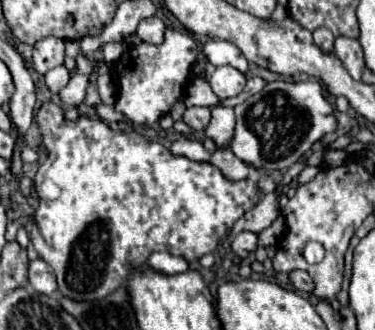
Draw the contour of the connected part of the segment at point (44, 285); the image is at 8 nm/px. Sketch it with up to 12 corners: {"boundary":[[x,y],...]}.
{"boundary":[[43,259],[29,263],[29,283],[37,293],[57,291],[55,271]]}

